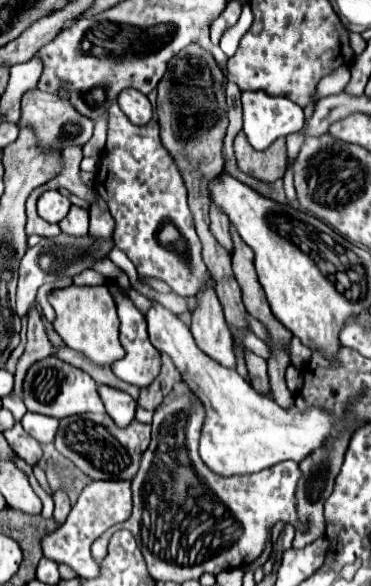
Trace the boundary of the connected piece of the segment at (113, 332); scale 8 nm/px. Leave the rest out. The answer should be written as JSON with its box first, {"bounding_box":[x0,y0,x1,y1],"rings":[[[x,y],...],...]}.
{"bounding_box":[48,285,124,365],"rings":[[[70,285],[64,289],[54,289],[48,293],[48,301],[54,307],[54,331],[62,337],[62,341],[74,349],[84,353],[90,361],[100,365],[112,365],[124,355],[124,349],[118,341],[118,315],[116,315],[116,301],[108,289],[108,285],[96,287],[78,287]]]}

